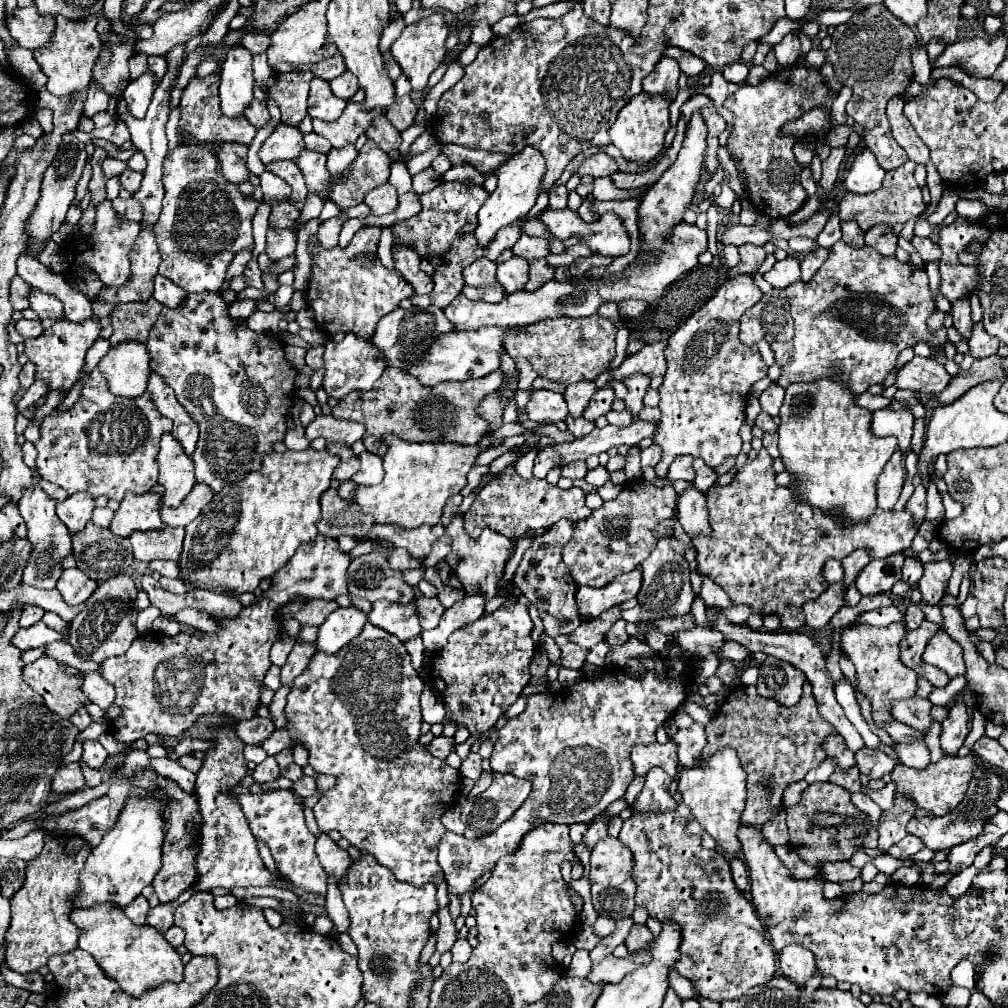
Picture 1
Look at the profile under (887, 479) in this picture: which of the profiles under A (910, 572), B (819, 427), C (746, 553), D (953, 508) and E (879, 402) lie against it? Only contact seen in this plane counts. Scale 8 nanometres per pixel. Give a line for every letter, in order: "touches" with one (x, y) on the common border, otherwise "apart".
A: apart
B: touches (879, 475)
C: touches (883, 510)
D: apart
E: apart

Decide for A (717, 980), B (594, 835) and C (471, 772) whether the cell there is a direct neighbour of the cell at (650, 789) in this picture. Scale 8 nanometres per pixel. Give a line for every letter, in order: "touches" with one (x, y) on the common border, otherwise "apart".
A: touches (654, 811)
B: apart
C: apart

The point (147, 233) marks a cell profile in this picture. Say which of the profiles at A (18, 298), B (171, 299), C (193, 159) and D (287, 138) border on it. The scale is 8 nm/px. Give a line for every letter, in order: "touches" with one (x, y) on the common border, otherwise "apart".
A: apart
B: touches (152, 285)
C: touches (158, 248)
D: apart

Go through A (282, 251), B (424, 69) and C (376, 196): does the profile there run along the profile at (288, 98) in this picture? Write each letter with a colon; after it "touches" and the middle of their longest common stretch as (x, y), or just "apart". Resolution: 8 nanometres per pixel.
A: apart
B: apart
C: apart

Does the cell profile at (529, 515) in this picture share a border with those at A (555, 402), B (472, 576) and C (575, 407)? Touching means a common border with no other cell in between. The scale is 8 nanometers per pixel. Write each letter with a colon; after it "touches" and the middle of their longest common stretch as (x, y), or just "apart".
A: apart
B: touches (483, 530)
C: apart

